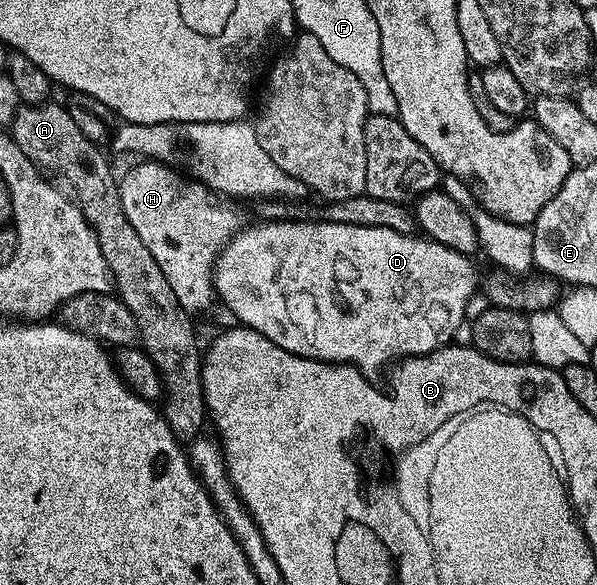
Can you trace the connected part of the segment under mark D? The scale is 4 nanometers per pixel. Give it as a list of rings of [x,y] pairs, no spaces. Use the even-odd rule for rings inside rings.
[[[325,220],[307,221],[259,221],[259,226],[247,225],[238,231],[220,253],[214,262],[214,292],[221,305],[235,313],[237,321],[249,330],[260,332],[272,340],[280,348],[292,352],[296,356],[311,358],[317,362],[332,362],[345,364],[359,370],[366,378],[374,380],[376,376],[391,364],[403,358],[415,358],[427,354],[440,347],[453,343],[456,328],[467,321],[466,309],[474,298],[474,293],[480,290],[480,274],[474,267],[474,258],[469,254],[461,254],[439,242],[431,242],[425,236],[417,233],[401,234],[392,232],[392,228],[364,228],[360,224],[340,224]]]

